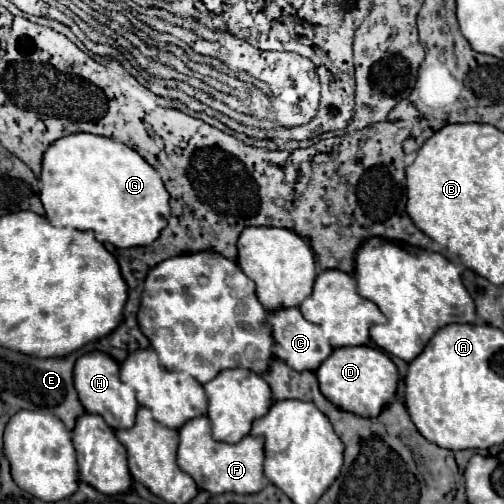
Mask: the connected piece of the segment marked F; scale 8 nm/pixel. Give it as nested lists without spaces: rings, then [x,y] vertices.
[[[208,416],[192,418],[180,428],[178,464],[186,474],[194,478],[200,490],[206,490],[210,494],[224,494],[224,492],[256,494],[268,484],[268,478],[262,472],[262,462],[264,462],[264,440],[246,436],[238,444],[214,442],[210,434]]]

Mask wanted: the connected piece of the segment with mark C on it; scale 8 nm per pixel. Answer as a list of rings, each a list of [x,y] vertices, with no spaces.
[[[282,308],[278,312],[270,312],[268,324],[272,326],[272,336],[276,340],[274,356],[284,360],[294,370],[312,370],[314,372],[332,354],[332,346],[324,338],[322,328],[318,324],[304,320],[304,316],[300,314],[298,308]]]

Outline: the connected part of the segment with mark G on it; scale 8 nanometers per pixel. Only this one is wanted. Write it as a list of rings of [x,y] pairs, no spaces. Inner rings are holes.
[[[76,134],[56,140],[42,160],[42,192],[40,200],[46,208],[46,218],[54,226],[68,226],[76,230],[94,232],[96,240],[114,244],[116,248],[134,248],[152,244],[160,232],[166,228],[170,218],[168,192],[158,176],[158,172],[132,148],[120,144],[112,138],[94,134]]]

